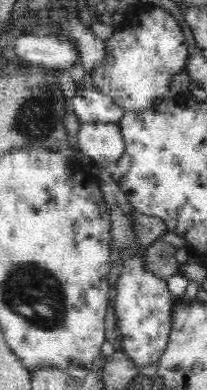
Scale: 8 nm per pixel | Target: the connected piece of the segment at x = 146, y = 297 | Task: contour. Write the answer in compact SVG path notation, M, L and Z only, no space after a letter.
M130 258L124 264L124 270L117 280L115 298L116 329L122 332L122 350L126 356L143 370L149 364L156 364L165 351L172 328L173 308L172 295L166 288L166 278L150 272L148 265L142 260Z

